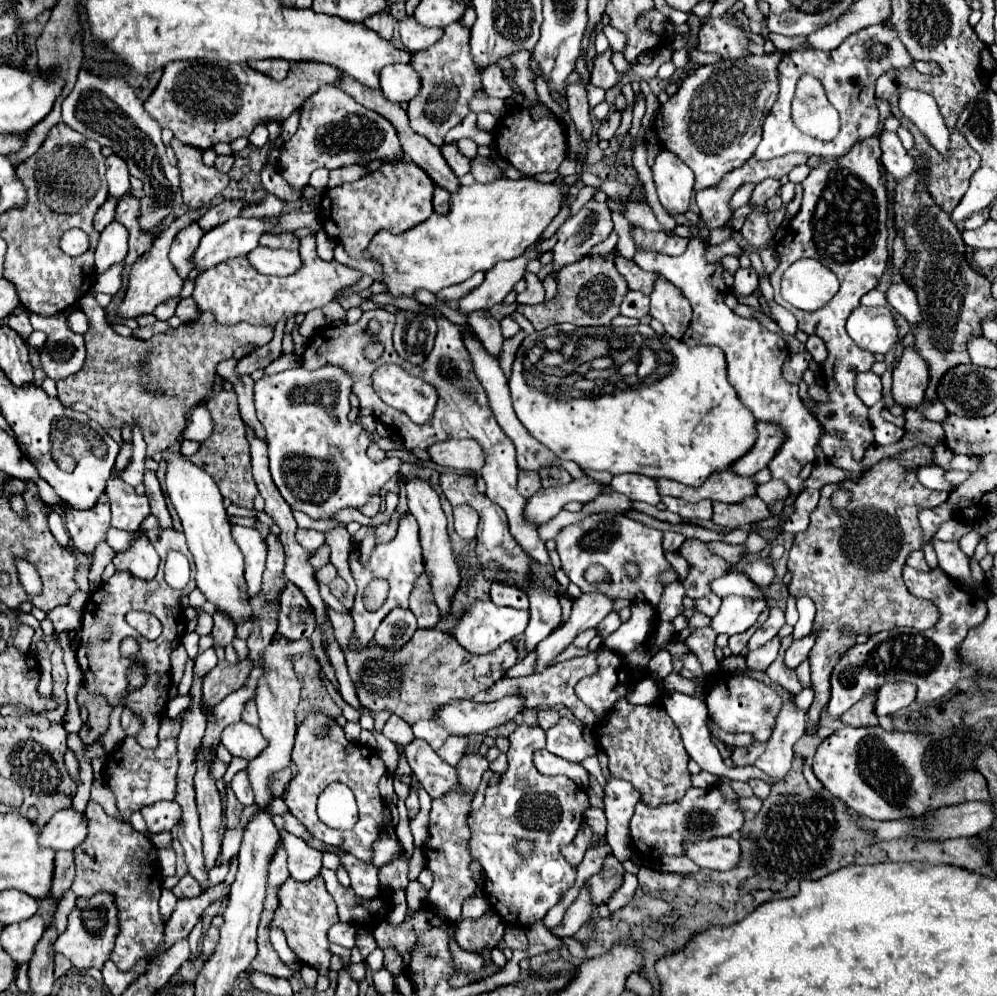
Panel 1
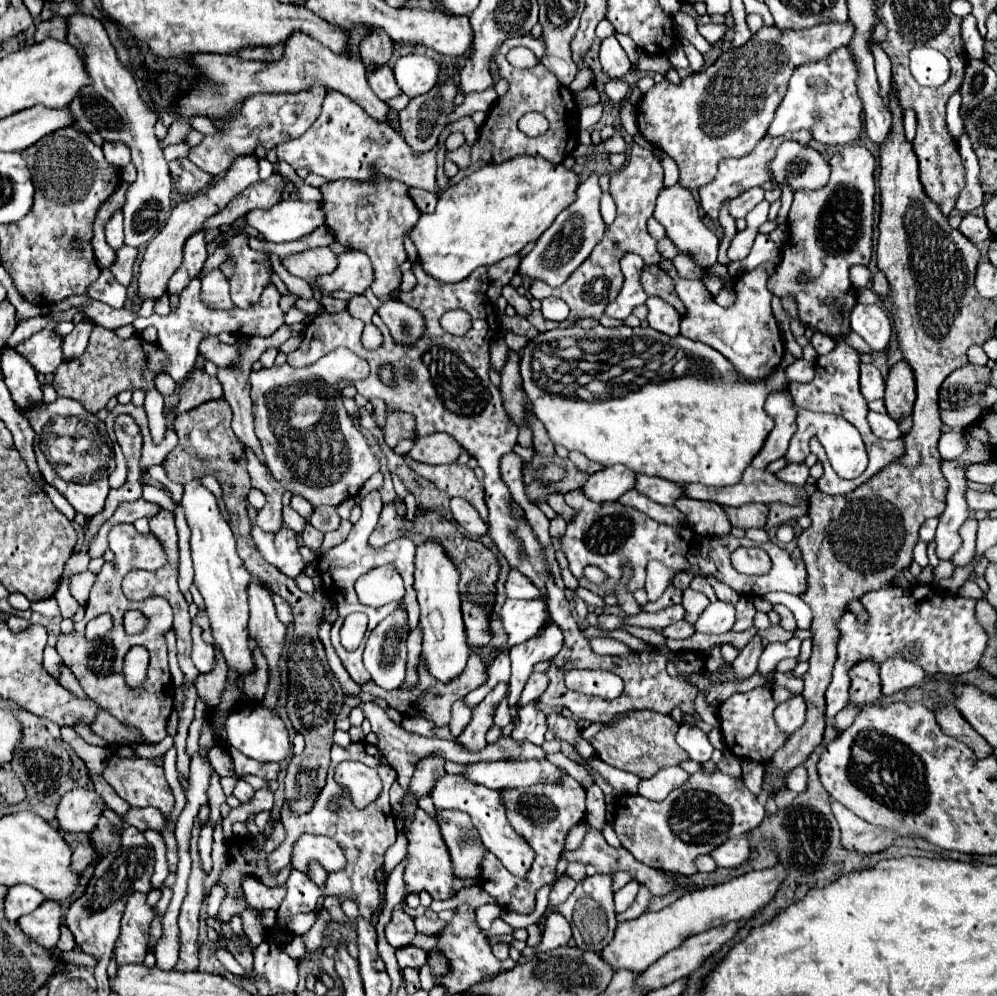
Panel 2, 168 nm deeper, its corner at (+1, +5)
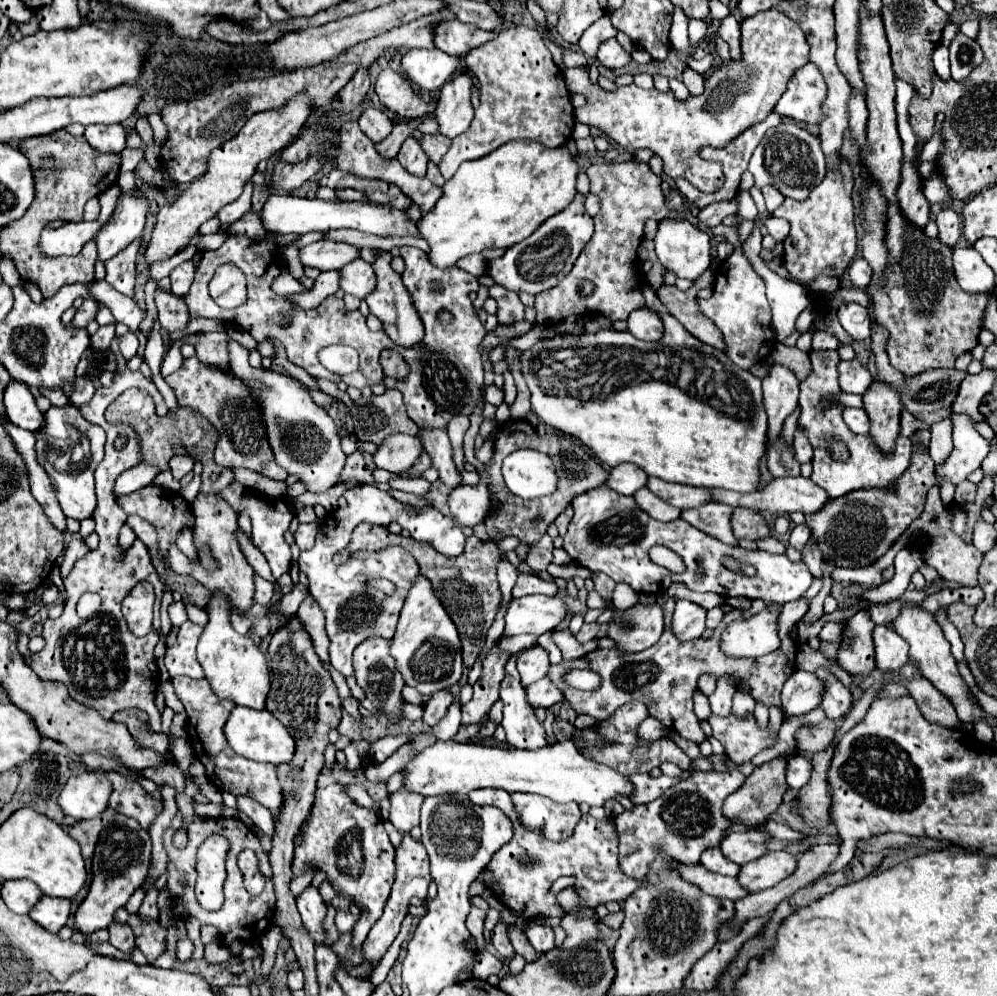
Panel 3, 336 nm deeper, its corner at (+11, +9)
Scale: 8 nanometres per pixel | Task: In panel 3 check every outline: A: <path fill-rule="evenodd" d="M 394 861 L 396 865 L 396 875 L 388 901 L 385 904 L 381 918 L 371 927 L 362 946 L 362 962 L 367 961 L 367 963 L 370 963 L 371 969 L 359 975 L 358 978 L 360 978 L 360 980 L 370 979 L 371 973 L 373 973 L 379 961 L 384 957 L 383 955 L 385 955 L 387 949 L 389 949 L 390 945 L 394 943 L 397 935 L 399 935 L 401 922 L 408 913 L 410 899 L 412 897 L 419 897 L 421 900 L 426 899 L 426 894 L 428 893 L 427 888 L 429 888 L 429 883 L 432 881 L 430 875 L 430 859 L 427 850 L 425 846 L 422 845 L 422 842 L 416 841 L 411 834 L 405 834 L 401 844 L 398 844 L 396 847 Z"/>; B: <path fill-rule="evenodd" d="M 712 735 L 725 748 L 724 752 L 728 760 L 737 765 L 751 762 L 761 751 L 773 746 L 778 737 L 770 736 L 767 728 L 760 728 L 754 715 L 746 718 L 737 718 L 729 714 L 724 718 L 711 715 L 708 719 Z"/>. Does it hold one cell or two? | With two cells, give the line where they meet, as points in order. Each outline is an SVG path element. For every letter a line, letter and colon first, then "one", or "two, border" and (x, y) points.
A: one
B: one

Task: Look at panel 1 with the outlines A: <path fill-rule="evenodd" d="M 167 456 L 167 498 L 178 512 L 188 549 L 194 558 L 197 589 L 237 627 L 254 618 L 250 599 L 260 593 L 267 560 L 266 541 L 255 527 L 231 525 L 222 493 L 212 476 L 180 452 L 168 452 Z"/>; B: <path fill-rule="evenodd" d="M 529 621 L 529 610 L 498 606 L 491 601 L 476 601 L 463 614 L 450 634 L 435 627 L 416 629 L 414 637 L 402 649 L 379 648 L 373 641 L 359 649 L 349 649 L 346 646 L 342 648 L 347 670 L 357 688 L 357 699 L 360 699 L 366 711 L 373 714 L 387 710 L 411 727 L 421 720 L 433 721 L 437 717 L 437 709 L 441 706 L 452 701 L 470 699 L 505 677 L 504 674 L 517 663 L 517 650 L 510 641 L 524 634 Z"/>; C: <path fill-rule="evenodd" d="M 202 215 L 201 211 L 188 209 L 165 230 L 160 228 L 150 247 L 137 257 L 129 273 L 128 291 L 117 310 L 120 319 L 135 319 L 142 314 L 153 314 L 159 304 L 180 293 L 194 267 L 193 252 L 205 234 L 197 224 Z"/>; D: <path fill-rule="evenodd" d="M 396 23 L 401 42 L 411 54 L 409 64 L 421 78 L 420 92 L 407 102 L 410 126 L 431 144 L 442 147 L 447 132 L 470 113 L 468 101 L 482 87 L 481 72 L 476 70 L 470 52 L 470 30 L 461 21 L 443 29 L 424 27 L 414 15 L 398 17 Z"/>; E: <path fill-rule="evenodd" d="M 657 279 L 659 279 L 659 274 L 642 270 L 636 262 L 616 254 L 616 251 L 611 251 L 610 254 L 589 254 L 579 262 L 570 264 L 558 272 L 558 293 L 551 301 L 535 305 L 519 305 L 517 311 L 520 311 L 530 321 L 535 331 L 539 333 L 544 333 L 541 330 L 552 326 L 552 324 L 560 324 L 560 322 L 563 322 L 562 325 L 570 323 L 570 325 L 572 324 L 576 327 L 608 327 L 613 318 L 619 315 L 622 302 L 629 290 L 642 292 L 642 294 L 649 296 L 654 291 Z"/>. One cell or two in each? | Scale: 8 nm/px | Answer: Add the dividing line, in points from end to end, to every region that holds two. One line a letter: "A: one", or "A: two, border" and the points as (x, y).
A: two, border (231, 525), (230, 533), (243, 555), (243, 576), (247, 586), (247, 594), (250, 597)
B: two, border (451, 633), (462, 646), (474, 653), (484, 654), (494, 650), (506, 641), (509, 642)
C: two, border (196, 223), (190, 223), (175, 236), (168, 252), (168, 258), (176, 273), (184, 281)
D: two, border (443, 28), (443, 33), (432, 45), (415, 51), (411, 55)
E: two, border (616, 254), (614, 256), (614, 267), (622, 276), (629, 289)

